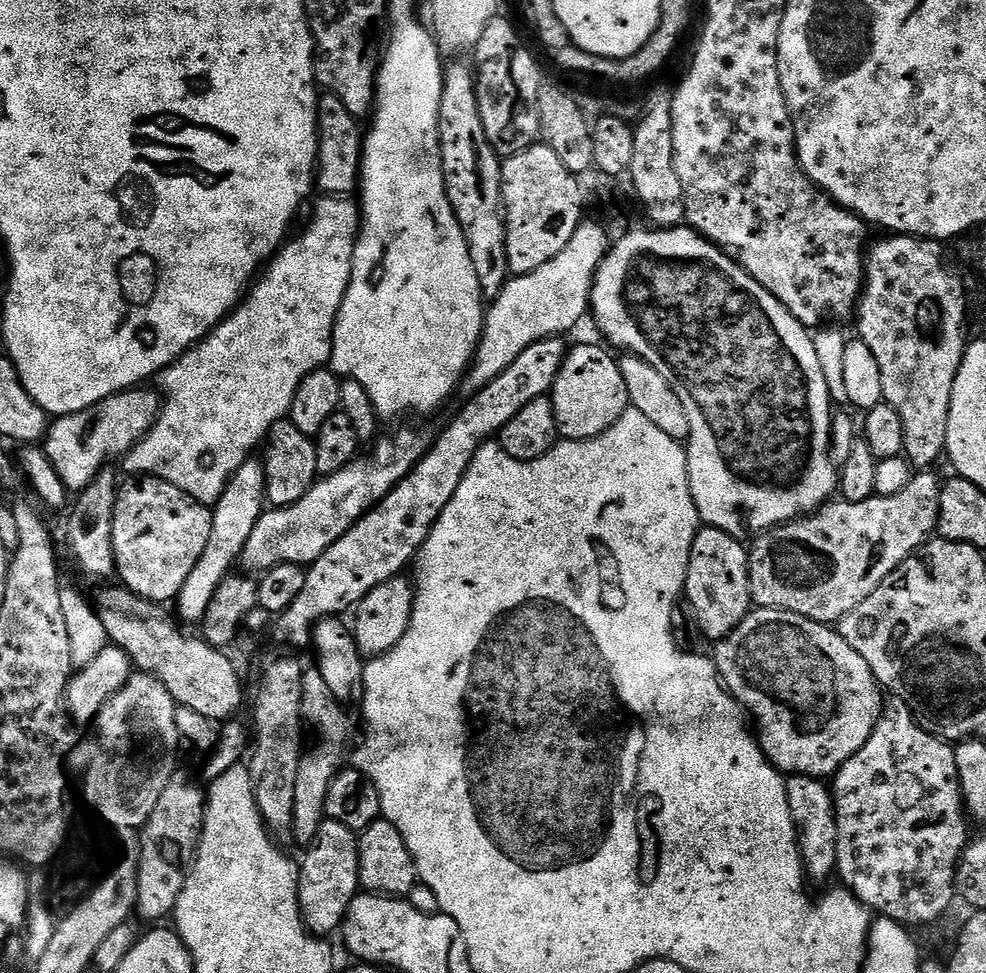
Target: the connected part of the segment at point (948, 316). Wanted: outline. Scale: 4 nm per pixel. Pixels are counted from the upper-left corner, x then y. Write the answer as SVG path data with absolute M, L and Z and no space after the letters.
M892 234L866 252L866 275L860 299L854 309L858 338L870 346L882 370L884 403L894 406L902 417L904 451L909 464L916 470L928 470L939 456L945 455L948 443L946 430L950 422L950 398L954 378L966 347L964 331L968 328L968 284L964 276L948 261L945 245L924 236Z

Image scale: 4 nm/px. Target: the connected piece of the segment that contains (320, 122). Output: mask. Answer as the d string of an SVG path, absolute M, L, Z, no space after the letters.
M324 92L316 102L316 166L314 184L326 196L347 197L357 191L360 183L360 163L364 161L364 137L361 121L334 94Z

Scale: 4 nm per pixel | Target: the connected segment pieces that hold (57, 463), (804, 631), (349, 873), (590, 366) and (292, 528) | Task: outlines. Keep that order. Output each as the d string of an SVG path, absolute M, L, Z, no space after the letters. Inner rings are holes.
M148 386L115 392L102 402L69 416L55 417L42 441L46 458L58 470L69 493L79 494L112 459L123 458L147 436L158 415L158 396Z
M753 607L747 618L715 648L716 669L720 671L724 687L754 721L760 749L781 773L835 777L838 769L868 741L880 720L882 689L866 658L841 638L835 627L819 624L790 610ZM816 704L820 704L821 728L816 728Z
M325 819L314 842L307 845L300 869L300 912L308 931L321 937L331 937L331 932L341 927L350 902L361 891L360 841L357 833L350 831L342 822Z
M580 344L567 349L550 399L554 406L556 431L565 440L593 440L601 436L629 408L626 378L622 378L619 359L607 347Z
M400 428L389 436L381 435L371 445L370 451L372 453L369 456L357 455L356 459L351 460L342 470L317 479L312 489L298 502L285 508L269 507L264 511L258 518L258 526L254 526L254 531L250 533L250 542L246 542L244 553L240 555L239 567L248 574L263 574L282 562L294 562L305 566L315 562L327 548L338 542L338 538L342 538L342 534L346 534L346 530L350 530L350 526L357 524L365 512L369 512L398 481L406 478L406 474L410 474L412 467L424 457L426 440L424 444L423 434L415 432L412 428Z

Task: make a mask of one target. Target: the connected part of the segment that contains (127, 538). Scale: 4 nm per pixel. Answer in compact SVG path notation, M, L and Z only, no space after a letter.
M136 474L119 485L112 518L116 576L136 596L167 605L180 595L190 570L210 542L212 508L151 474Z

